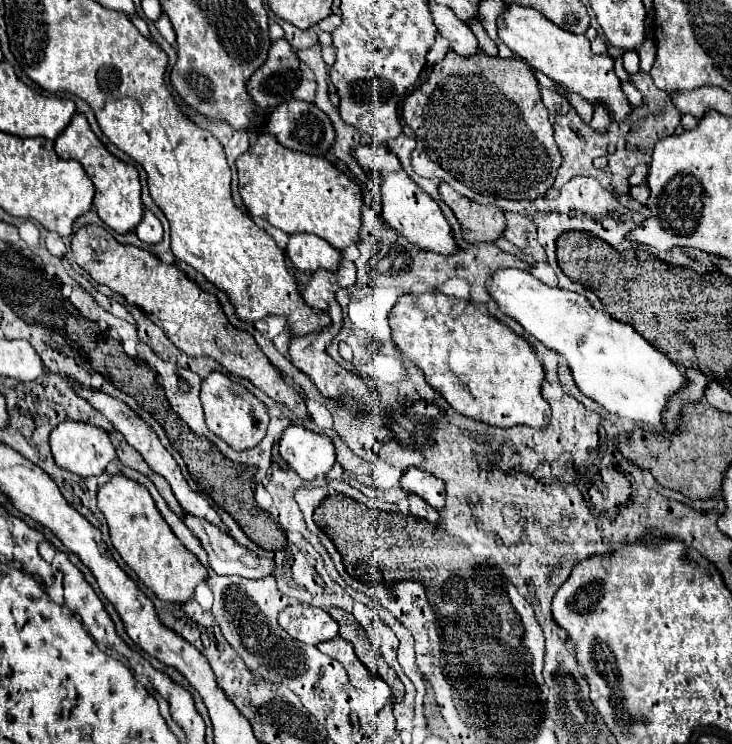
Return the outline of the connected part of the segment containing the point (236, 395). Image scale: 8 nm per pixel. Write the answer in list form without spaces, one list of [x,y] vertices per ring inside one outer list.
[[[212,372],[208,378],[202,380],[200,402],[202,402],[206,426],[218,438],[222,438],[230,448],[248,450],[266,436],[268,418],[262,418],[262,402],[258,398],[254,398],[244,386],[236,384],[222,372]]]

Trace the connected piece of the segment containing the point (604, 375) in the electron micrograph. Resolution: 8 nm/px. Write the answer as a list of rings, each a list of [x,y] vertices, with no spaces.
[[[500,268],[492,272],[488,292],[506,316],[516,320],[546,348],[566,358],[576,386],[586,396],[620,418],[648,428],[658,428],[662,424],[660,412],[666,408],[670,394],[684,386],[686,378],[678,366],[646,342],[630,324],[622,324],[606,312],[598,312],[580,294],[546,286],[526,270]]]

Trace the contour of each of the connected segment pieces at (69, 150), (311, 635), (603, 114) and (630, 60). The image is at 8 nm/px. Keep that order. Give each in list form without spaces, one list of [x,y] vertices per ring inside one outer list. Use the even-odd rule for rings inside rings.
[[[76,114],[72,118],[68,128],[56,138],[54,146],[56,146],[56,154],[60,158],[78,160],[82,164],[82,168],[86,170],[88,178],[94,182],[94,188],[96,188],[94,208],[96,208],[98,216],[102,218],[102,222],[108,224],[118,234],[132,232],[144,214],[144,206],[140,200],[140,180],[138,180],[138,170],[134,168],[134,164],[126,164],[126,162],[118,160],[116,156],[112,156],[104,148],[104,144],[96,138],[96,134],[90,130],[90,126],[82,114]]]
[[[290,604],[278,614],[278,624],[304,644],[320,644],[338,636],[336,620],[322,608],[310,604]]]
[[[594,106],[594,118],[590,122],[590,126],[598,132],[604,132],[608,130],[608,126],[612,124],[612,118],[610,118],[610,112],[604,108],[604,106]]]
[[[632,50],[632,52],[624,52],[624,68],[626,68],[626,72],[632,76],[632,74],[636,74],[636,72],[640,72],[640,66],[638,66],[638,52],[636,50]]]

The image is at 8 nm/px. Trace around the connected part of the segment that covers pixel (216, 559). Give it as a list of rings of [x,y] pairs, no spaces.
[[[184,512],[182,522],[192,530],[192,534],[200,540],[204,550],[208,552],[210,568],[216,574],[234,574],[242,578],[264,578],[272,574],[274,562],[268,558],[260,558],[252,554],[248,548],[236,544],[228,534],[210,526],[204,518]]]

